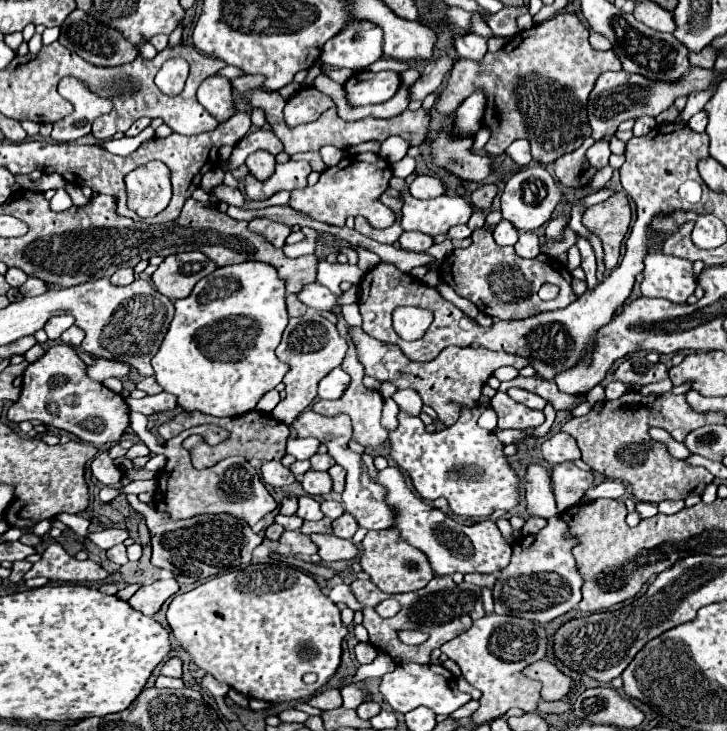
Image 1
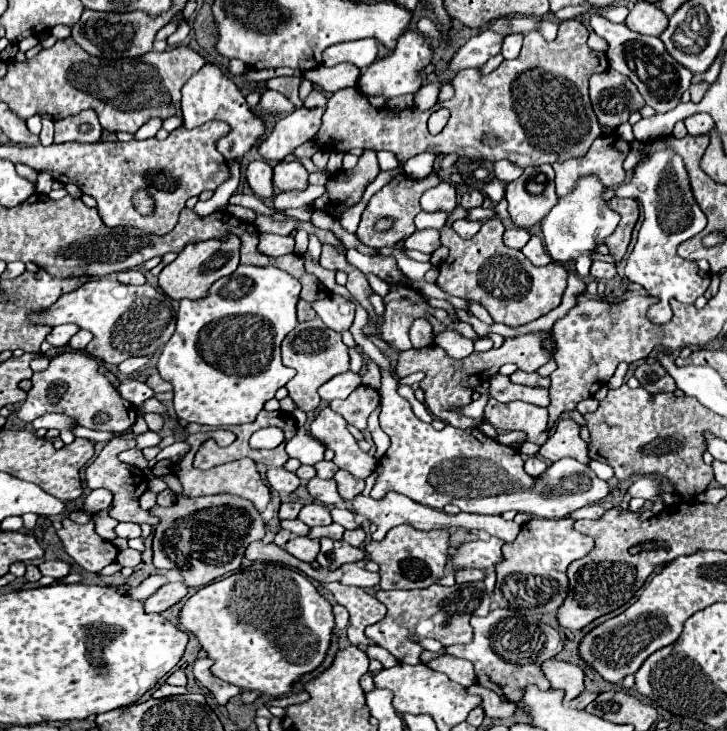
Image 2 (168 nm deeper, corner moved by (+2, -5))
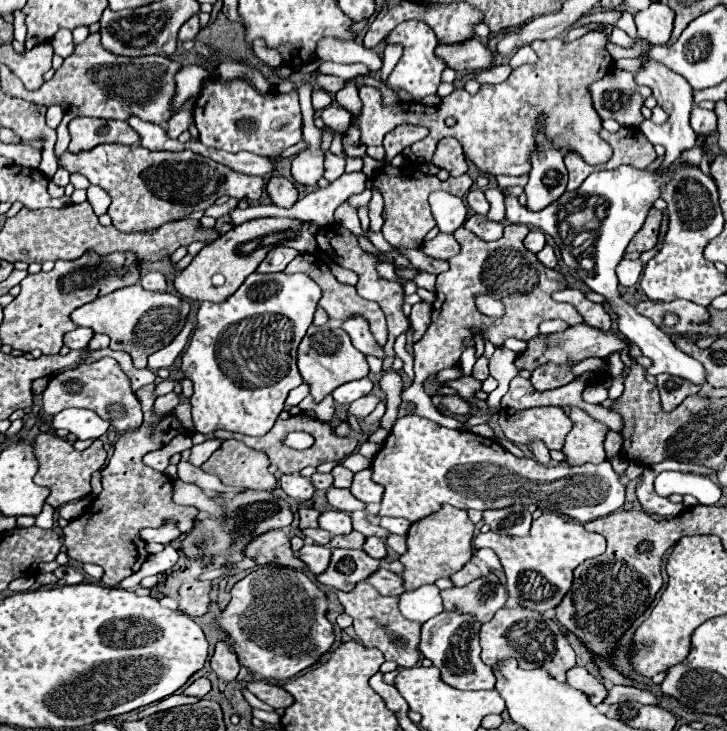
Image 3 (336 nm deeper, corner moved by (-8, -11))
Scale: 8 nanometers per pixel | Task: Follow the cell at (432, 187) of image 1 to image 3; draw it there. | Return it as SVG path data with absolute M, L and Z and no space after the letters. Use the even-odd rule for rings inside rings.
M442 190L430 194L430 210L436 220L436 226L440 228L440 232L446 234L452 234L456 228L460 228L468 216L464 200Z

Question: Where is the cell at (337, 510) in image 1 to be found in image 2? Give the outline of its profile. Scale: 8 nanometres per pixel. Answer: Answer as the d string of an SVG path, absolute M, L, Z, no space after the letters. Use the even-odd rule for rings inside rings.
M332 508L332 510L330 510L330 514L332 514L334 522L342 524L342 526L344 526L344 528L348 528L348 530L354 530L354 528L360 528L360 524L356 522L354 514L352 514L350 510L346 510L346 508Z

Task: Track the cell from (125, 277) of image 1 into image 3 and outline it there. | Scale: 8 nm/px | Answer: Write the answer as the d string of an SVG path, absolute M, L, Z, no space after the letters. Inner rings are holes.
M150 272L140 278L140 286L144 290L166 290L166 278L160 272Z

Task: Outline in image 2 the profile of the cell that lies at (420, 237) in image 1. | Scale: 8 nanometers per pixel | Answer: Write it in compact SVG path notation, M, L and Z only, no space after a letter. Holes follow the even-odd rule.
M416 230L404 244L408 250L418 250L424 254L432 254L440 246L440 232L438 230Z

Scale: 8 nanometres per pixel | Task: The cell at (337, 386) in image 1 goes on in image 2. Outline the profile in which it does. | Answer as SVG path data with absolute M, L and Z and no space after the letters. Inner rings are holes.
M342 372L342 374L338 374L338 376L334 376L334 378L330 378L322 388L320 388L320 398L322 400L336 400L336 398L348 398L354 390L356 390L356 386L360 386L362 384L362 380L360 380L360 376L358 374L354 374L354 372Z

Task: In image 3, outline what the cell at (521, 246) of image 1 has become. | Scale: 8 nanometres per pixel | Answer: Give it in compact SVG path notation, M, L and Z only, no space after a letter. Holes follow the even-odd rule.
M546 244L536 256L538 256L538 260L540 260L546 268L556 268L556 264L558 264L558 258L556 258L552 246L548 246L548 244Z

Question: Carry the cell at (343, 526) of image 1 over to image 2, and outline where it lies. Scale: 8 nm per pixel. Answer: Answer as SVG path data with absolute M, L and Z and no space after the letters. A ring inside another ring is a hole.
M358 528L358 530L346 530L346 532L344 532L344 540L350 542L352 546L364 546L364 542L366 542L366 532L364 532L362 528Z

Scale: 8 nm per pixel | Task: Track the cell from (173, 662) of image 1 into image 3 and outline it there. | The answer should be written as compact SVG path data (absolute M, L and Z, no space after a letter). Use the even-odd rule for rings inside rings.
M198 678L184 688L184 694L198 696L198 698L204 698L208 692L210 692L210 680L208 678Z

